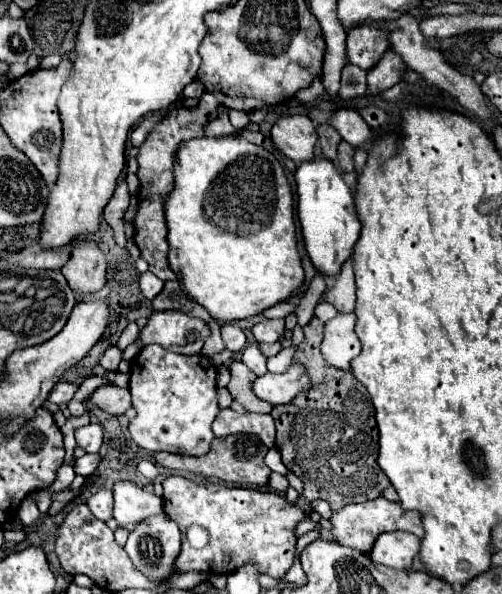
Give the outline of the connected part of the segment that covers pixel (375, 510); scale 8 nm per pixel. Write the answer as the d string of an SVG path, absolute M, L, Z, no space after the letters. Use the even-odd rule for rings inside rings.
M378 496L376 500L364 502L364 504L352 504L342 508L340 512L332 514L332 540L342 542L344 546L362 550L364 554L368 554L372 550L374 540L378 538L378 534L382 532L390 532L390 530L404 530L404 532L412 532L416 534L420 540L424 538L424 528L422 528L422 520L420 514L416 510L402 510L402 506L398 502L390 502L384 496Z

